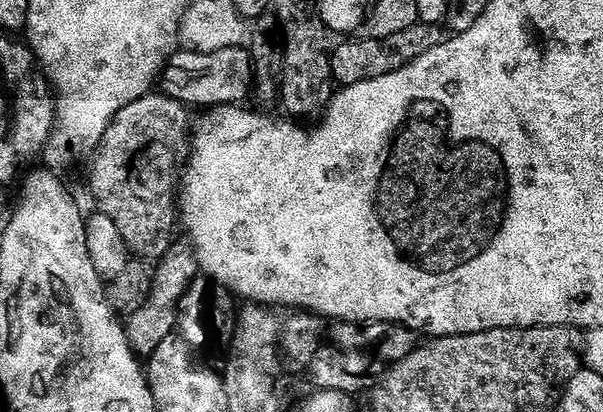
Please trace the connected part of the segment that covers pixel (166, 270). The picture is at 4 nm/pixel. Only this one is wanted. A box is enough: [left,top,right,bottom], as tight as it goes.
[126,240,198,356]

